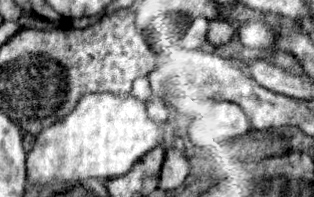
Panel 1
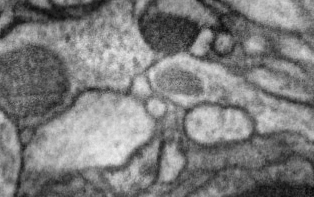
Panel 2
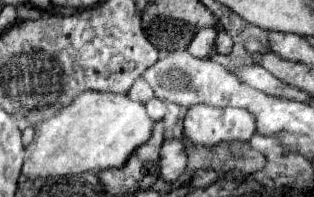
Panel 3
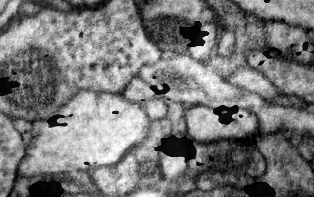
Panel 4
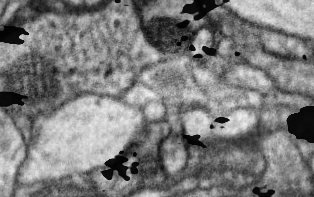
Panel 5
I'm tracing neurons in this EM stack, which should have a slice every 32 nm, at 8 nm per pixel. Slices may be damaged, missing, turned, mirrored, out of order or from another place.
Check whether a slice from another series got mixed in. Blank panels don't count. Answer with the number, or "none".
none

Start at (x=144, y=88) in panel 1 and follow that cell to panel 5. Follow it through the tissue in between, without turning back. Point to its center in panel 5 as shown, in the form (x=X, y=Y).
(x=139, y=96)

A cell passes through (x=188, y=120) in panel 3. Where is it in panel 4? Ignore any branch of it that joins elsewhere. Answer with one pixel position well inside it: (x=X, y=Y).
(x=205, y=123)

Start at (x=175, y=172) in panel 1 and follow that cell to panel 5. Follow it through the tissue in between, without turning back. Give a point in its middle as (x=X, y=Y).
(x=174, y=149)

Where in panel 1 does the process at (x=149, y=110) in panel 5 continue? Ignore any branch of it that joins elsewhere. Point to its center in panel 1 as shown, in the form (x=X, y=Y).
(x=159, y=110)

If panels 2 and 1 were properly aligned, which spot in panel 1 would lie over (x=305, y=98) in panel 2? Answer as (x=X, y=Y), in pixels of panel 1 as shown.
(x=302, y=94)

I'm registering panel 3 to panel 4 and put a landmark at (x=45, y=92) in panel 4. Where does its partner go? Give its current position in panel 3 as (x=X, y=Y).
(x=49, y=92)

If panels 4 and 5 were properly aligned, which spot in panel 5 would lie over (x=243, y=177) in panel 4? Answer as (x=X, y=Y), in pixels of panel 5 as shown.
(x=241, y=175)

